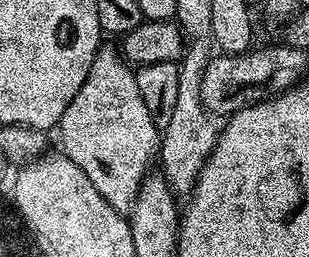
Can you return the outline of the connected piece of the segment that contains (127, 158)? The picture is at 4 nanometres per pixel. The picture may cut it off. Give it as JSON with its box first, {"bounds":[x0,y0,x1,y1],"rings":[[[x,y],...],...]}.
{"bounds":[57,45,161,213],"rings":[[[107,45],[100,46],[99,51],[93,57],[93,65],[89,65],[89,77],[85,77],[85,85],[69,101],[69,109],[61,117],[57,128],[59,139],[63,142],[62,154],[67,155],[93,181],[93,187],[97,189],[113,209],[121,213],[130,212],[135,203],[137,193],[141,189],[143,179],[149,174],[147,167],[159,154],[161,142],[161,127],[145,106],[145,100],[141,98],[141,89],[137,89],[137,77],[132,64],[123,58],[118,50],[115,51]]]}

